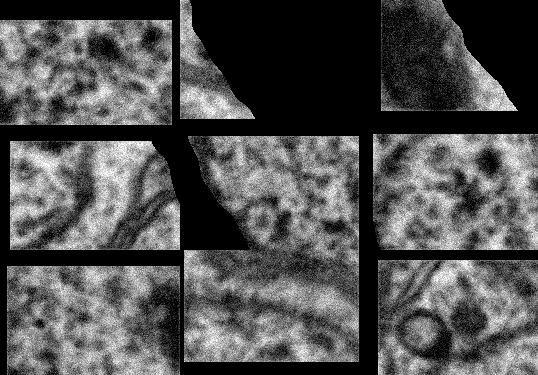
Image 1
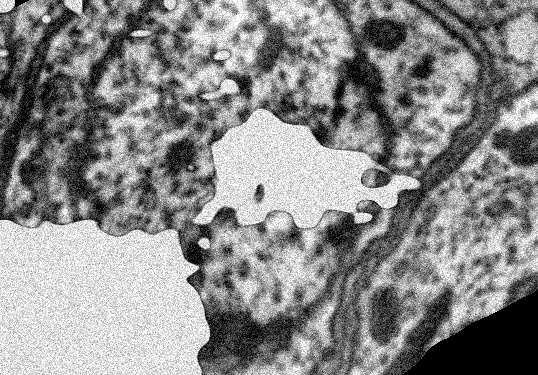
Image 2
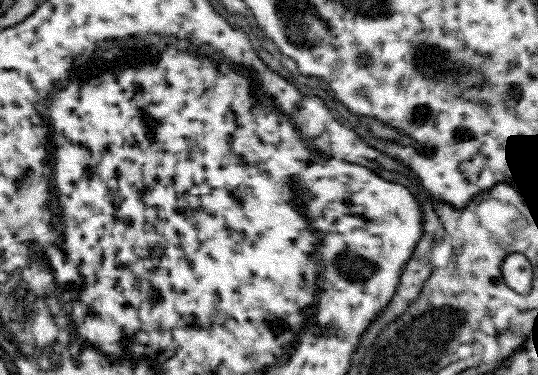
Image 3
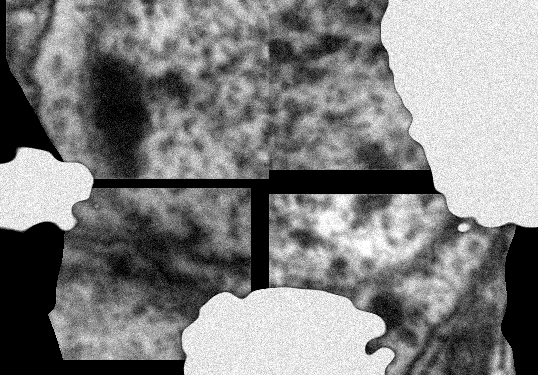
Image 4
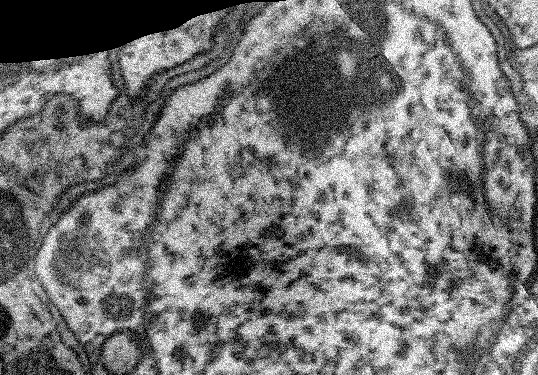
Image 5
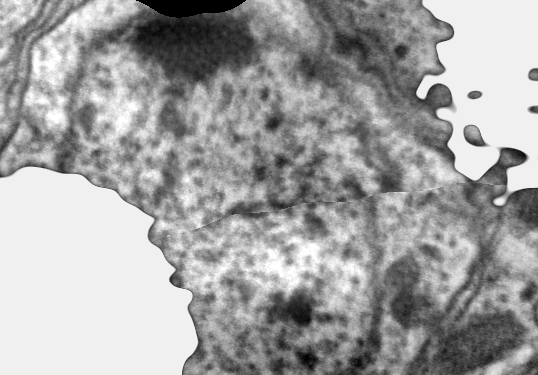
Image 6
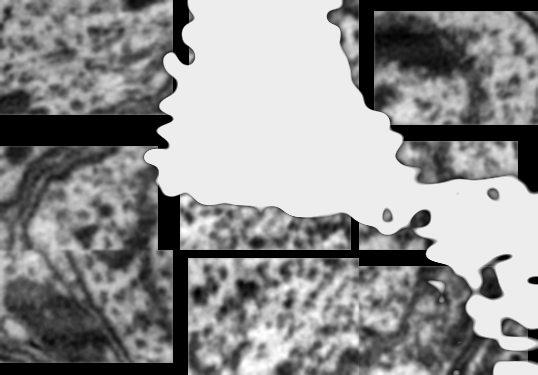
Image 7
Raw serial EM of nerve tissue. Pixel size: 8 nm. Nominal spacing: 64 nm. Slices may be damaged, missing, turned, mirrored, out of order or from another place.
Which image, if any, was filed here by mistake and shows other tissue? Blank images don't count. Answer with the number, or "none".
none

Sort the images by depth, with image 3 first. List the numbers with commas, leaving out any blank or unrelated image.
3, 7, 2, 4, 6, 1, 5

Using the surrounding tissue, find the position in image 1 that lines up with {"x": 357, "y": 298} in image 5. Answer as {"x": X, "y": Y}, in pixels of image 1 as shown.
{"x": 0, "y": 44}

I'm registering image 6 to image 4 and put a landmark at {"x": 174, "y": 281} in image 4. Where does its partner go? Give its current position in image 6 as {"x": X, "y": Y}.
{"x": 375, "y": 89}

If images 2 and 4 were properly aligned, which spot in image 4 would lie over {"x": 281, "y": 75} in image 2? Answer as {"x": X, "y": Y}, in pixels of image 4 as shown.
{"x": 346, "y": 160}

